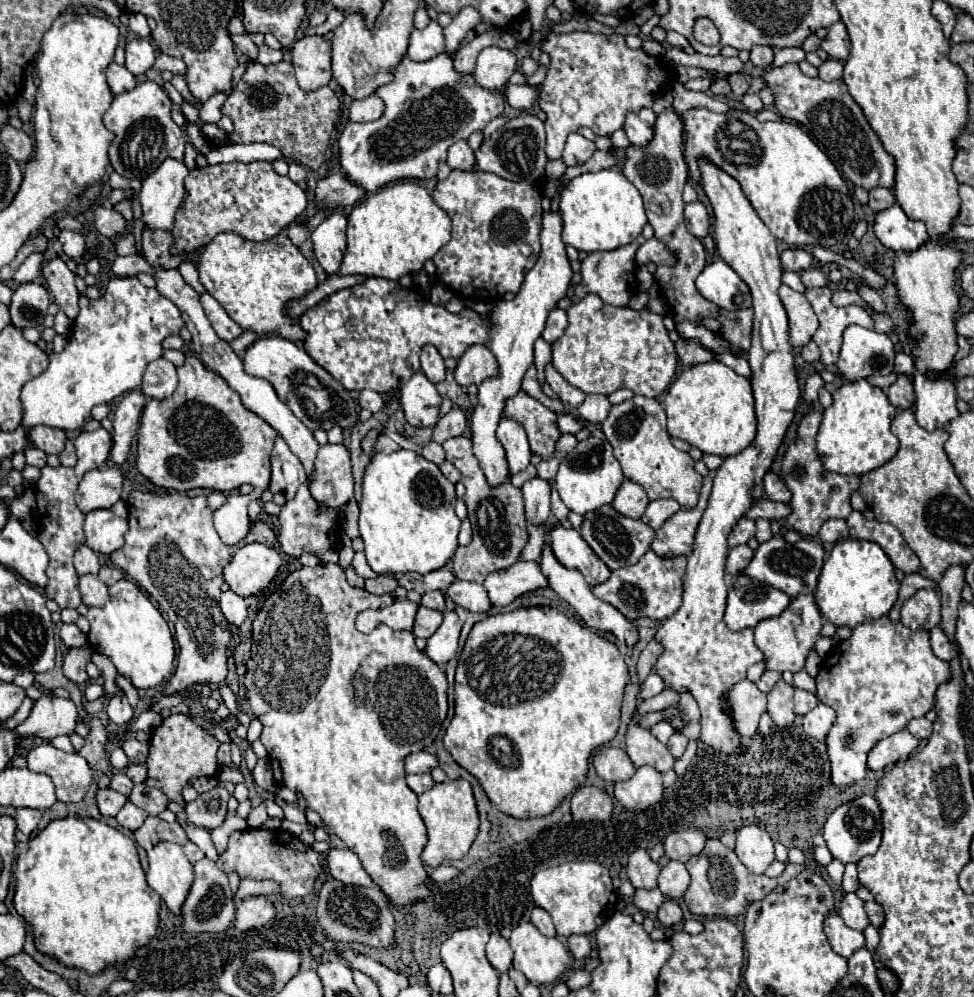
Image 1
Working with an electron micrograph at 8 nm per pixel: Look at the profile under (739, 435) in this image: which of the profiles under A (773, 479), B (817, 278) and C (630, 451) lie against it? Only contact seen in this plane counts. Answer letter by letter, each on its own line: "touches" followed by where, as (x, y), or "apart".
A: apart
B: apart
C: touches (666, 418)

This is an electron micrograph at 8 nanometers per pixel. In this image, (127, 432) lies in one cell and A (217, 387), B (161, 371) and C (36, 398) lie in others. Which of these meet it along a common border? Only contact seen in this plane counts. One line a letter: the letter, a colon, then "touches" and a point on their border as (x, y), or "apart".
A: touches (140, 417)
B: touches (143, 394)
C: touches (130, 391)

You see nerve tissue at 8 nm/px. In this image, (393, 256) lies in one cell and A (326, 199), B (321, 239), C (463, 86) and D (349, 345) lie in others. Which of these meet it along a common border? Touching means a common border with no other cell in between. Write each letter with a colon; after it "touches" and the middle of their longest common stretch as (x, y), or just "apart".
A: touches (361, 200)
B: touches (346, 245)
C: touches (393, 182)
D: touches (382, 277)

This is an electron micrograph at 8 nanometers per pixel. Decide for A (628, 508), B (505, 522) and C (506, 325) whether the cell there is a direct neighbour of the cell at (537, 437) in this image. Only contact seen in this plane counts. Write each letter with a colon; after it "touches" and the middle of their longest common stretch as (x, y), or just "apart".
A: apart
B: apart
C: touches (507, 399)

